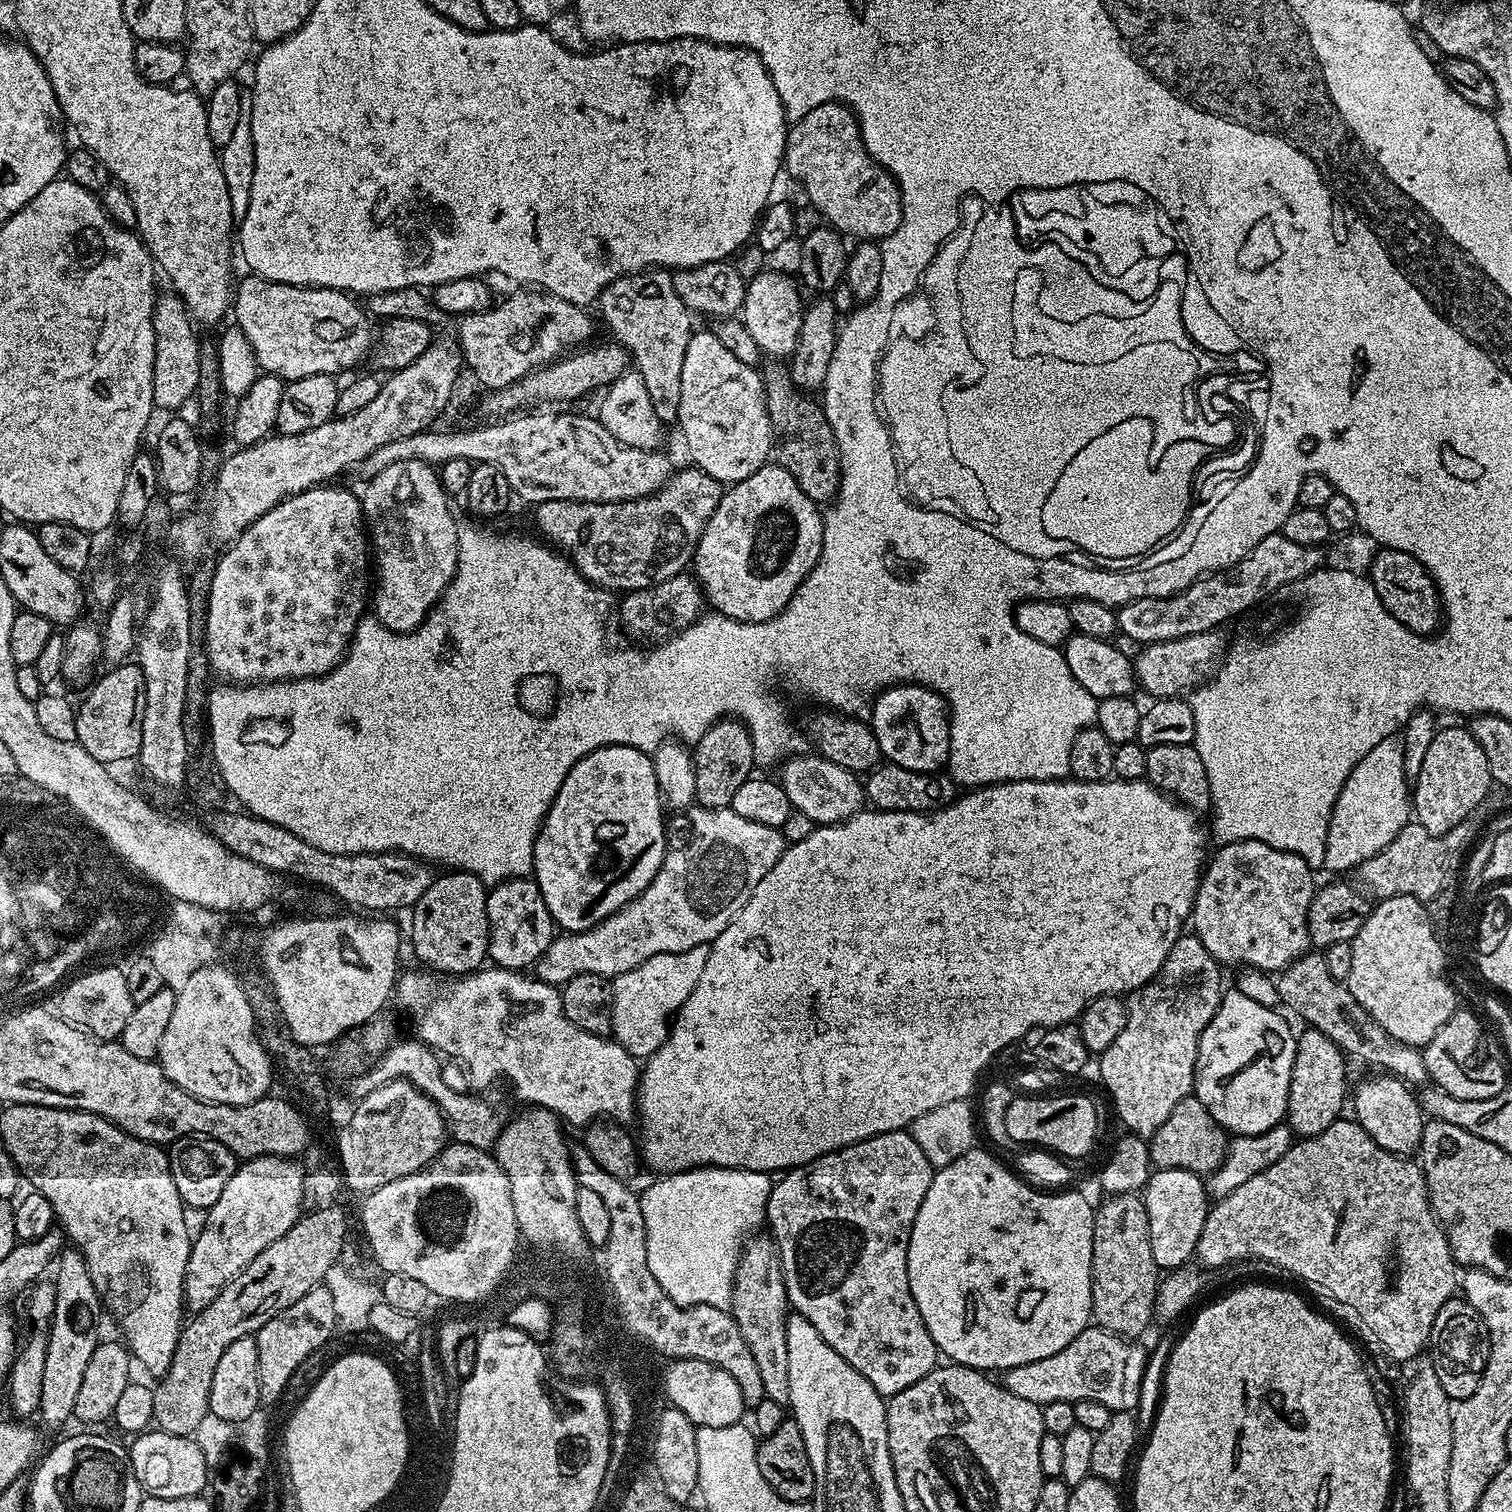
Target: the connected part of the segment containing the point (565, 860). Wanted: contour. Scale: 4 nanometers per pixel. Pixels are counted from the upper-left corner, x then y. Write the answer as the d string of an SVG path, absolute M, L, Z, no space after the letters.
M611 744L605 748L594 750L586 758L576 761L570 774L566 774L550 810L544 815L544 823L541 824L540 833L536 835L534 842L534 862L532 863L534 879L542 894L542 902L546 902L546 910L550 910L552 923L557 929L563 930L565 933L590 930L594 926L598 926L608 916L613 916L619 908L626 907L631 900L638 898L638 894L642 894L642 890L646 890L646 886L650 886L650 882L654 882L654 874L658 874L666 851L666 845L664 845L664 812L666 813L666 808L660 798L652 757L649 753L640 752L636 748L621 744Z

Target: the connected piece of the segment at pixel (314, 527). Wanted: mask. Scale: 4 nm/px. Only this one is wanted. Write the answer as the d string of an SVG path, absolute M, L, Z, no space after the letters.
M317 486L290 496L278 506L274 506L262 518L258 518L223 549L224 557L216 560L214 578L208 595L208 613L206 614L205 651L208 652L211 671L221 676L220 680L237 686L262 684L274 680L301 680L311 676L325 676L332 668L338 667L352 643L352 636L360 624L364 612L364 595L370 592L370 540L366 535L364 505L361 497L344 488L336 486Z

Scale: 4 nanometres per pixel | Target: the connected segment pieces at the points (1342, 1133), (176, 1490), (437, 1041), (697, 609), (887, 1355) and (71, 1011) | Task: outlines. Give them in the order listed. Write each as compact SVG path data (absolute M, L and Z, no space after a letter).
M1352 1118L1335 1120L1322 1134L1300 1138L1293 1143L1290 1150L1274 1166L1262 1170L1262 1174L1254 1174L1238 1186L1229 1196L1215 1201L1209 1207L1206 1226L1202 1226L1202 1234L1198 1238L1195 1259L1201 1260L1208 1268L1224 1268L1228 1260L1265 1260L1284 1272L1289 1272L1296 1280L1301 1280L1310 1291L1324 1300L1333 1300L1344 1308L1349 1308L1356 1315L1356 1332L1372 1348L1377 1348L1384 1356L1392 1360L1412 1360L1420 1351L1429 1347L1432 1338L1434 1318L1438 1318L1438 1310L1450 1299L1453 1299L1458 1288L1458 1265L1452 1257L1450 1242L1444 1233L1444 1227L1432 1212L1432 1204L1428 1201L1428 1187L1424 1181L1424 1169L1415 1159L1396 1156L1393 1152L1382 1150L1362 1125Z
M159 1430L139 1433L128 1448L128 1457L144 1496L154 1498L190 1498L209 1487L210 1467L192 1436L179 1436Z
M484 966L475 972L469 972L466 976L458 976L449 979L449 984L436 984L437 977L427 971L408 972L399 977L394 989L395 1003L400 1003L406 1011L410 1012L416 1019L415 1039L427 1044L429 1048L435 1050L441 1057L449 1056L452 1060L457 1060L466 1071L472 1075L472 1080L476 1084L488 1084L495 1076L505 1076L512 1083L512 1088L525 1101L528 1106L545 1108L560 1117L565 1125L580 1124L587 1126L594 1120L607 1118L613 1122L628 1122L628 1119L635 1117L638 1112L638 1085L640 1083L640 1068L637 1057L629 1054L614 1038L606 1036L595 1036L570 1022L564 1017L562 1002L560 1001L560 988L555 984L546 984L536 979L535 975L525 974L520 970L511 968L498 968L495 966Z
M687 571L679 572L674 578L666 578L666 582L658 582L649 588L637 592L629 592L619 601L618 616L624 628L632 636L648 642L663 642L688 628L695 620L699 620L706 608L704 592L695 575Z
M911 1131L887 1132L819 1156L809 1164L787 1169L773 1183L772 1193L768 1199L766 1228L776 1241L776 1253L780 1256L780 1269L784 1271L784 1285L788 1291L789 1305L794 1309L795 1315L806 1318L806 1322L810 1322L810 1326L814 1326L814 1330L822 1334L824 1341L838 1354L842 1354L842 1358L846 1358L846 1362L850 1362L850 1366L854 1366L854 1370L858 1370L858 1374L862 1374L862 1378L866 1378L866 1382L870 1382L870 1386L874 1386L874 1390L878 1390L878 1394L885 1398L906 1390L906 1386L914 1386L918 1378L926 1378L926 1374L938 1367L938 1349L934 1338L930 1338L930 1330L926 1330L926 1322L922 1322L922 1314L918 1314L918 1306L910 1294L906 1270L910 1230L914 1226L914 1218L918 1218L918 1206L922 1206L922 1198L926 1198L926 1190L930 1190L933 1171L926 1154L922 1154L918 1142L914 1142Z
M96 968L93 972L84 972L77 980L63 985L64 993L60 996L59 1015L75 1028L82 1028L89 1036L105 1042L119 1041L122 1030L133 1010L130 990L126 987L124 968Z

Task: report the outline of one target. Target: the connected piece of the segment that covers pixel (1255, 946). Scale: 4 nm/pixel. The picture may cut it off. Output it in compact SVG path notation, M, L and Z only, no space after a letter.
M1257 840L1230 842L1229 844L1219 845L1215 850L1217 852L1213 856L1211 853L1210 859L1207 861L1206 867L1200 877L1200 885L1196 891L1192 915L1190 917L1191 931L1200 939L1202 946L1206 946L1206 950L1210 950L1210 954L1221 965L1236 964L1235 966L1259 968L1261 972L1269 974L1279 973L1295 960L1299 960L1305 952L1309 951L1308 911L1310 910L1310 902L1314 898L1318 887L1317 881L1312 881L1314 870L1298 854L1290 854L1286 850L1274 850L1274 846L1266 846L1266 842L1258 842Z

